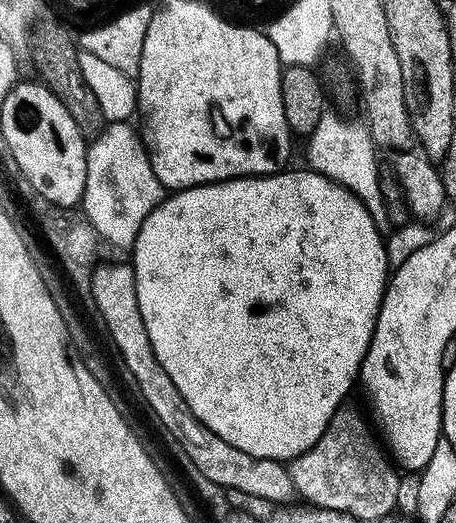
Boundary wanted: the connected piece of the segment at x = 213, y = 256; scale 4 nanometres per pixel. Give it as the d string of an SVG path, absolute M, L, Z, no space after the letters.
M308 167L292 169L278 171L263 177L234 177L231 181L215 181L211 185L195 185L191 189L174 192L172 195L166 196L160 205L155 206L151 211L151 215L147 215L147 219L143 223L143 227L139 227L139 235L131 247L131 254L133 253L131 264L135 275L135 291L139 299L139 315L143 315L143 323L147 327L147 335L151 339L151 347L155 347L155 359L159 359L159 363L163 363L163 371L167 371L167 375L171 375L171 379L175 383L175 387L179 387L179 395L183 395L187 407L191 407L193 414L212 433L219 435L219 439L227 439L227 443L231 443L231 447L239 447L239 451L247 451L247 455L266 457L272 461L282 463L293 460L299 454L302 454L303 451L309 450L322 437L323 431L329 425L329 420L332 419L335 411L340 409L343 402L348 398L345 396L348 395L349 388L355 385L358 380L361 364L369 350L377 316L381 310L381 300L385 298L385 287L391 276L389 256L385 250L386 238L383 236L382 230L375 227L367 207L363 207L360 199L350 189L345 189L338 181L332 181L331 178L325 177L322 173L314 173Z

